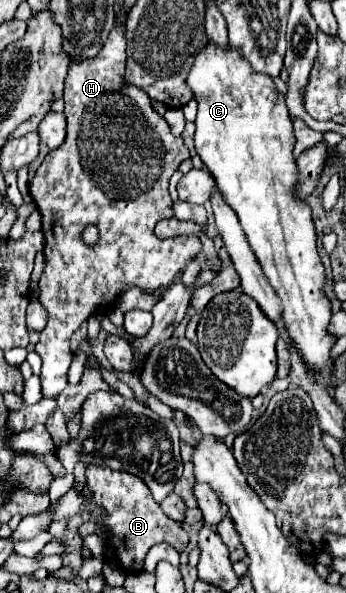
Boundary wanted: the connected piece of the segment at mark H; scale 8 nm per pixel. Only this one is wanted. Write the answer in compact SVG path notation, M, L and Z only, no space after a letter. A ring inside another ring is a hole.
M114 22L114 28L96 58L74 60L68 68L64 102L66 102L66 140L60 148L52 150L40 164L34 180L30 182L30 196L34 186L34 202L42 214L42 232L46 238L44 256L46 266L40 278L40 304L48 312L48 322L40 332L36 352L42 356L42 392L44 398L56 398L68 384L68 368L72 362L70 336L94 312L110 310L116 296L128 286L140 286L144 292L166 288L202 252L198 236L180 236L160 240L154 234L156 222L172 218L173 201L168 194L168 180L178 170L180 162L190 158L182 136L172 136L164 116L152 108L152 100L142 88L124 82L126 72L126 24ZM86 226L98 226L98 242L86 244L82 232Z

